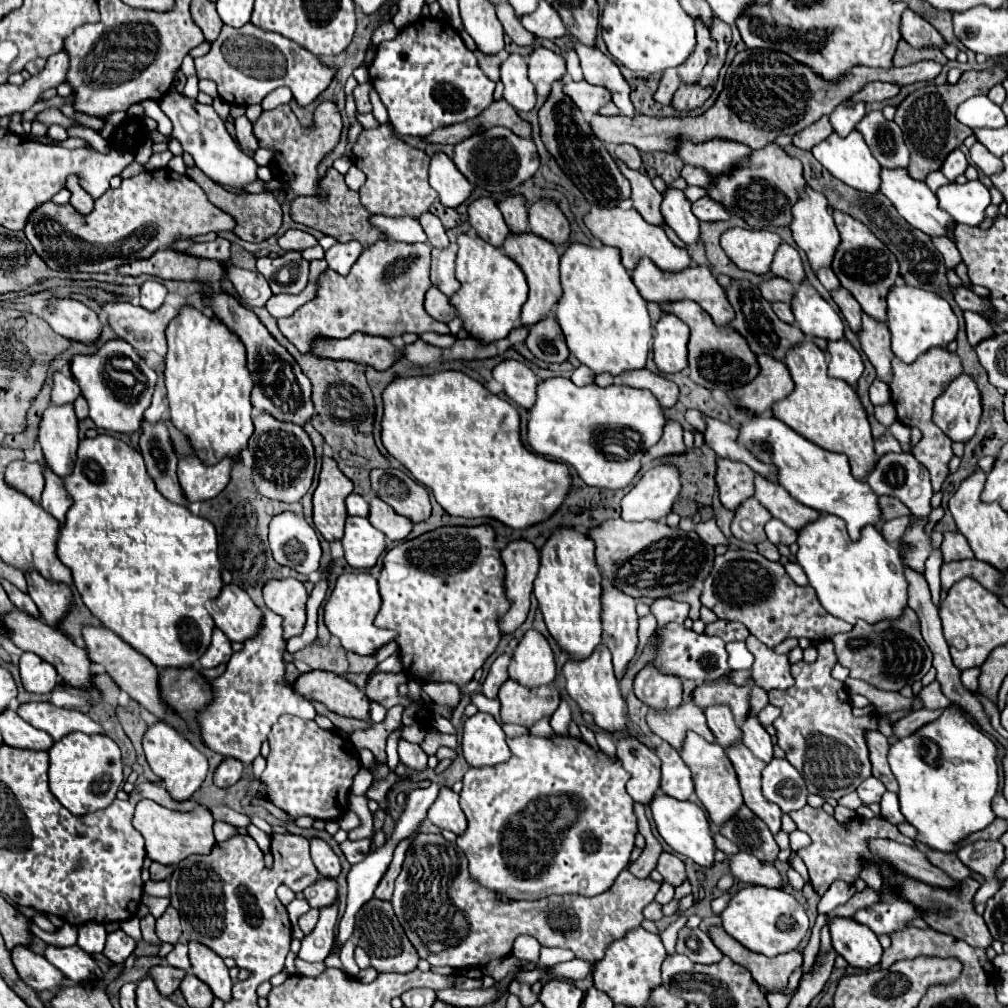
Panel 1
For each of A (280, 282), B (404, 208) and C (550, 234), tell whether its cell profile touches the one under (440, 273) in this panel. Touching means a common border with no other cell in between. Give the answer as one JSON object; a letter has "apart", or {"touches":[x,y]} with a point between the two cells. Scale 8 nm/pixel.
{"A":"apart","B":"apart","C":"apart"}

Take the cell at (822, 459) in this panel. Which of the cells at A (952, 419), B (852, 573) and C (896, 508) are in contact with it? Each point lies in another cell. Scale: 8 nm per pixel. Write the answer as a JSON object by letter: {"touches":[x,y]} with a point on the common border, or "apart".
{"A":"apart","B":{"touches":[846,526]},"C":{"touches":[880,508]}}

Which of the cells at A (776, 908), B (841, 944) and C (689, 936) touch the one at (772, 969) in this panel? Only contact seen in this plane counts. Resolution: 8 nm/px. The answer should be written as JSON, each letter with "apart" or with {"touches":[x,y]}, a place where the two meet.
{"A":{"touches":[753,950]},"B":"apart","C":{"touches":[716,945]}}

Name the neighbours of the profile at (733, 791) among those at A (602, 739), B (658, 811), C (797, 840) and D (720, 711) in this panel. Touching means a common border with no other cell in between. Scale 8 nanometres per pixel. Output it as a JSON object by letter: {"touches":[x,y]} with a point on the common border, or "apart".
{"A":"apart","B":{"touches":[703,808]},"C":"apart","D":{"touches":[719,744]}}

